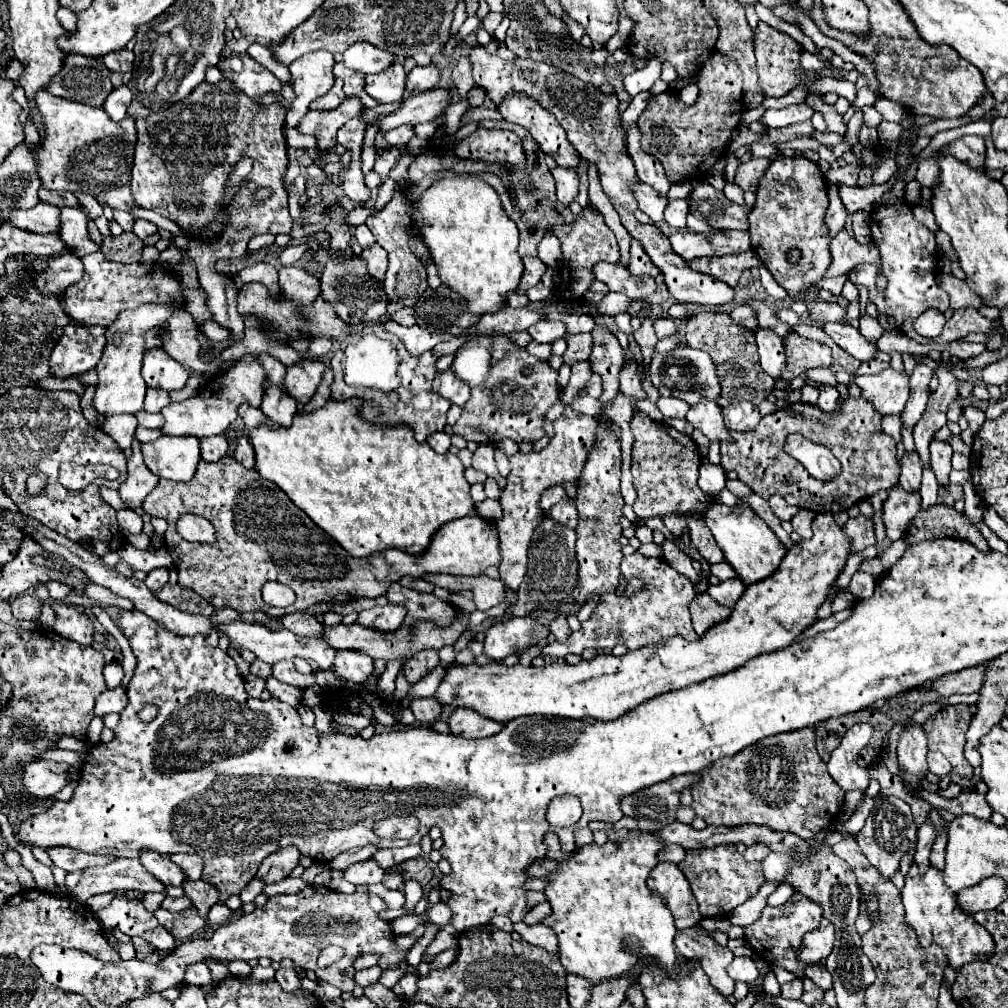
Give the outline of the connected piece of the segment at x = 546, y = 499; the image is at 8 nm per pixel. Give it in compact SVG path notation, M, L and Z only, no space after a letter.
M562 485L548 487L548 489L542 493L542 497L540 497L540 505L542 505L542 509L548 511L552 505L556 505L560 499L564 499L564 495L566 495L566 491L564 491Z

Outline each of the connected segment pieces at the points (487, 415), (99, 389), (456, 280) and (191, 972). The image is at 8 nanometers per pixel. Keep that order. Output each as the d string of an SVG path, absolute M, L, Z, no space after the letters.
M480 335L468 341L462 349L458 349L452 369L460 379L464 379L472 387L472 397L462 409L462 417L454 425L454 435L464 437L466 441L476 443L498 443L502 439L514 439L516 443L530 441L536 443L544 435L544 419L552 405L560 401L560 385L558 385L558 371L554 371L546 361L536 359L534 355L526 353L526 349L514 347L508 343L504 335Z
M150 303L146 307L138 307L136 311L124 311L112 327L106 329L106 349L104 355L96 367L98 371L98 385L96 385L96 395L94 395L94 409L108 417L108 415L120 415L120 413L138 413L144 403L146 395L146 383L140 375L142 367L142 357L146 347L162 347L160 331L158 327L172 315L172 309L168 305L156 305Z
M480 175L444 177L440 181L434 181L412 209L412 231L418 233L428 247L434 263L440 269L442 283L458 291L468 301L470 311L476 311L480 315L500 311L506 305L506 293L518 291L522 277L522 259L518 255L518 227L506 215L496 189L488 185Z
M194 963L186 969L186 983L202 987L208 983L208 977L210 977L210 969L204 963Z

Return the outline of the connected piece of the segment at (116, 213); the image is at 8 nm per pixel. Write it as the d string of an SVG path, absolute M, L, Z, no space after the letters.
M120 209L113 210L113 218L124 231L132 231L132 225L134 225L134 219L128 211L123 211Z

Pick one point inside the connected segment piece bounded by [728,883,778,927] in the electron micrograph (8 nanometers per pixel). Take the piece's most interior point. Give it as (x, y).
(747, 913)

